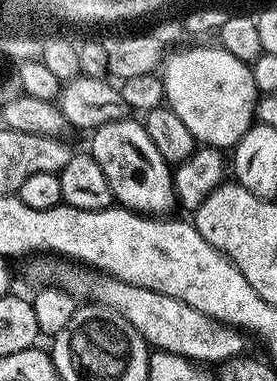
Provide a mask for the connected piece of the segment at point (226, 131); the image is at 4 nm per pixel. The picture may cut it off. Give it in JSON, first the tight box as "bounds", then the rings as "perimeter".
{"bounds":[161,48,260,148],"perimeter":[[[223,48],[188,50],[176,55],[161,80],[166,85],[165,105],[180,116],[194,139],[207,147],[233,148],[255,125],[260,95],[250,66]]]}

